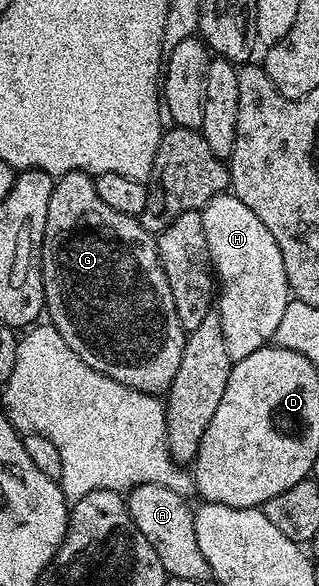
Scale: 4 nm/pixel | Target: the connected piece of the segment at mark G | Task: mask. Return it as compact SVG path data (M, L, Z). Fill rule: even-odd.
M74 170L74 171L73 171L73 172L69 172L69 173L68 173L68 174L64 174L64 175L62 175L62 177L60 177L60 178L59 178L59 179L58 179L58 181L56 181L56 184L55 184L55 187L54 187L54 188L53 188L53 196L49 196L49 204L48 204L48 205L47 205L47 215L46 215L46 216L45 216L45 232L44 232L44 233L43 233L43 251L42 251L42 252L41 252L41 260L42 260L42 261L43 261L43 300L44 300L44 303L45 303L45 314L46 314L46 317L48 317L48 316L49 316L49 317L51 317L51 318L48 318L48 319L49 319L49 322L50 322L50 325L52 325L52 326L55 326L55 327L56 327L56 328L57 328L57 332L61 332L61 336L62 336L62 337L63 337L63 339L64 339L64 340L65 340L65 344L69 344L69 348L73 348L73 352L77 352L77 356L81 356L81 360L85 360L85 364L89 364L89 368L93 368L93 369L94 369L94 370L96 370L96 371L97 371L97 372L101 372L101 373L102 373L102 374L104 374L104 375L105 375L105 376L109 376L109 377L110 377L110 378L112 378L112 379L113 379L113 380L117 380L117 381L118 381L118 382L120 382L120 383L121 383L121 384L125 384L125 385L126 385L126 386L128 386L128 387L129 387L129 388L133 388L133 389L134 389L134 390L140 390L140 391L141 391L141 392L142 392L142 394L153 394L153 395L156 395L156 396L159 396L159 395L162 395L162 394L163 394L163 393L164 393L164 392L166 392L166 391L168 391L168 390L170 390L170 389L171 389L171 382L172 382L172 381L173 381L173 379L175 379L175 377L176 377L176 376L177 376L177 368L181 368L181 352L182 352L182 351L183 351L183 349L184 349L184 348L185 348L185 340L186 340L186 339L187 339L187 334L186 334L186 333L185 333L185 331L184 331L184 329L183 329L183 326L182 326L182 320L181 320L181 319L179 319L179 318L178 318L178 316L177 316L177 308L176 308L176 307L175 307L175 306L174 306L174 294L173 294L173 292L172 292L172 291L171 291L171 290L170 290L170 282L169 282L169 280L167 280L167 279L166 279L166 276L165 276L165 272L164 272L164 271L163 271L163 270L162 270L162 265L161 265L161 264L160 264L160 262L159 262L159 244L158 244L158 241L157 241L157 238L156 238L156 235L153 235L153 234L151 234L151 233L150 233L150 232L148 232L148 230L146 230L146 229L145 229L145 227L143 227L143 226L142 226L142 224L140 224L140 223L139 223L139 220L138 220L138 218L134 218L134 217L133 217L133 216L129 216L129 215L128 215L128 214L126 214L126 213L125 213L125 212L117 212L117 211L116 211L116 210L114 210L114 208L109 208L109 204L105 204L105 200L101 200L101 196L100 196L100 195L99 195L99 193L98 193L98 192L97 192L97 188L96 188L96 187L95 187L95 178L94 178L94 177L92 177L92 175L90 175L90 174L88 174L88 173L86 173L86 172L84 172L84 171L82 171L82 170ZM67 290L131 290L131 294L127 294L127 298L135 298L135 302L131 302L131 318L127 318L127 322L119 322L119 320L120 320L120 317L119 317L119 316L118 316L118 314L117 314L117 313L116 313L116 312L115 312L115 313L112 313L112 311L111 311L111 310L110 310L110 312L109 312L109 311L107 311L107 310L103 310L103 309L105 309L105 308L108 308L108 306L109 306L109 302L108 302L108 301L107 301L107 300L105 300L105 299L89 299L89 300L87 300L87 301L86 301L86 303L84 303L84 304L83 304L83 305L81 305L81 306L75 306L75 310L81 310L81 311L82 311L82 312L83 312L83 313L81 313L81 314L75 314L75 322L67 322Z

